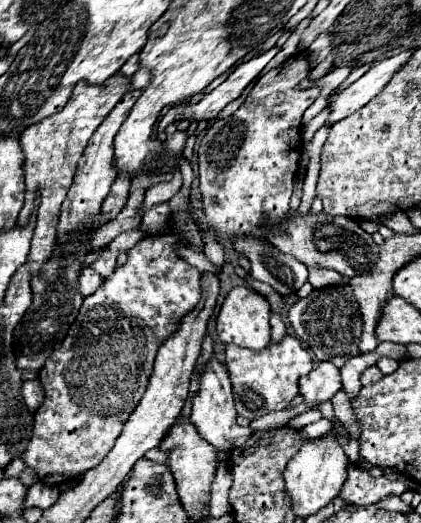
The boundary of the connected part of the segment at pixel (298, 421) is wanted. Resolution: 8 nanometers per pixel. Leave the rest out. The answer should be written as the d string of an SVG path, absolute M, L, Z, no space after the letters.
M312 409L308 412L304 412L298 416L295 416L288 422L289 426L292 426L293 428L303 428L304 426L314 423L322 418L322 414L319 410Z

